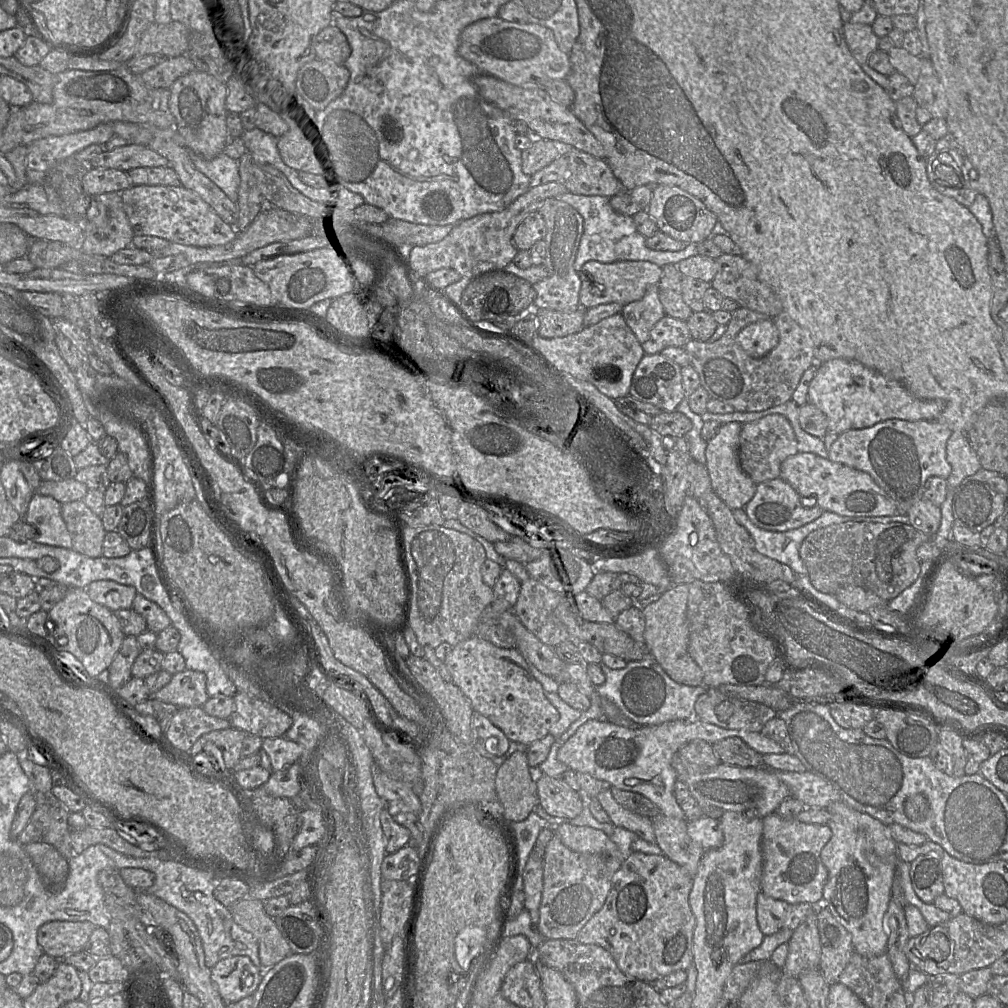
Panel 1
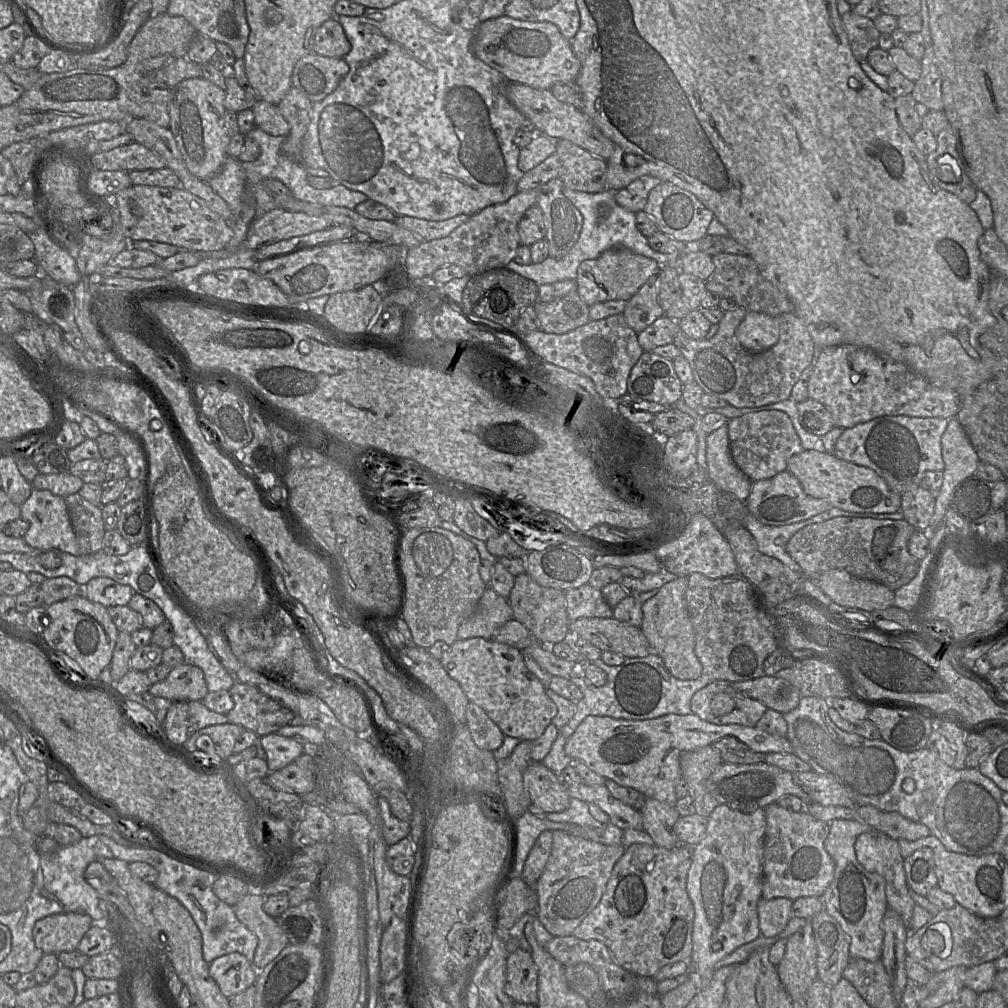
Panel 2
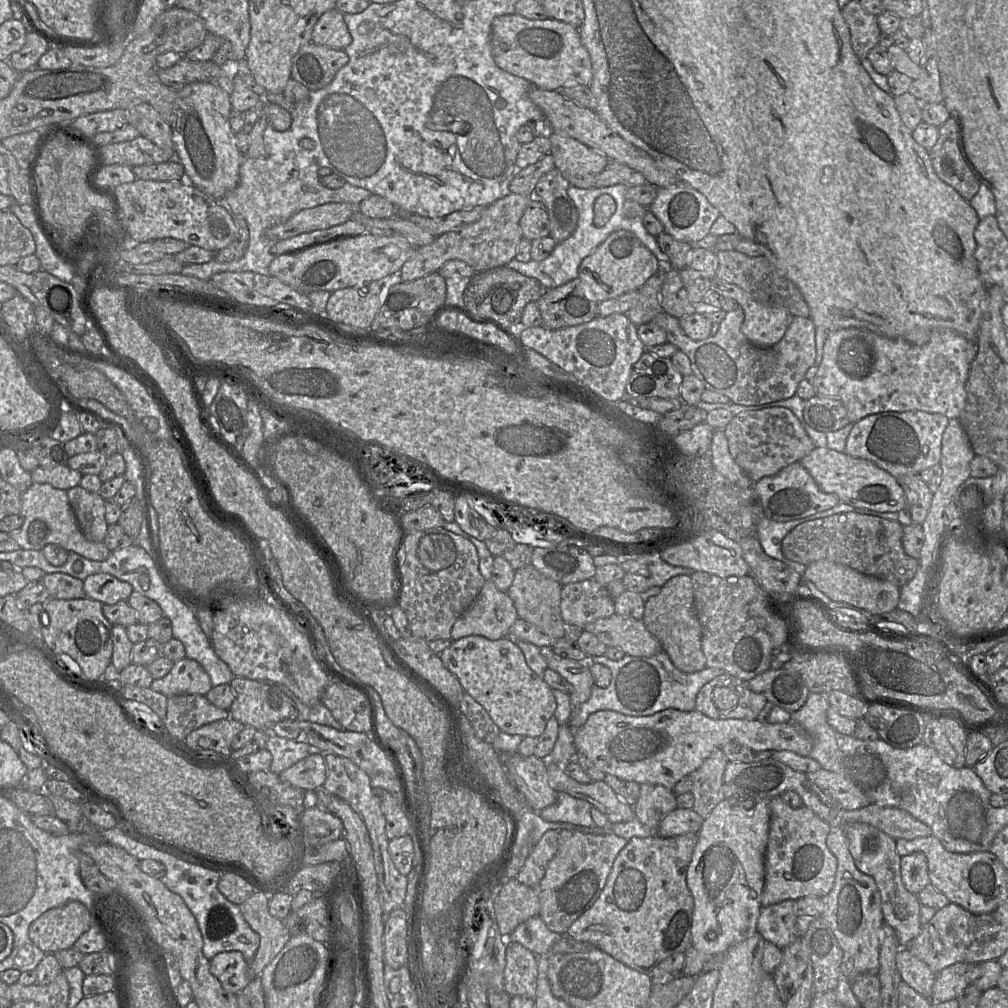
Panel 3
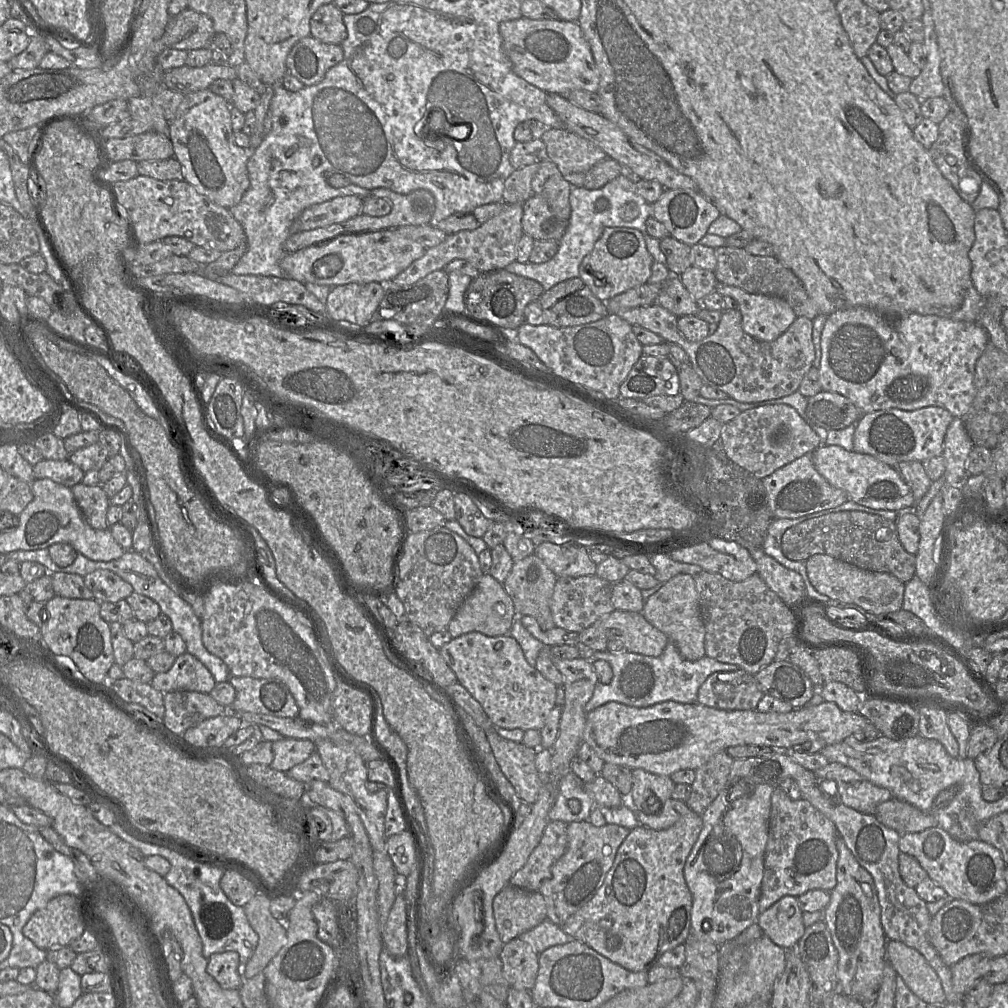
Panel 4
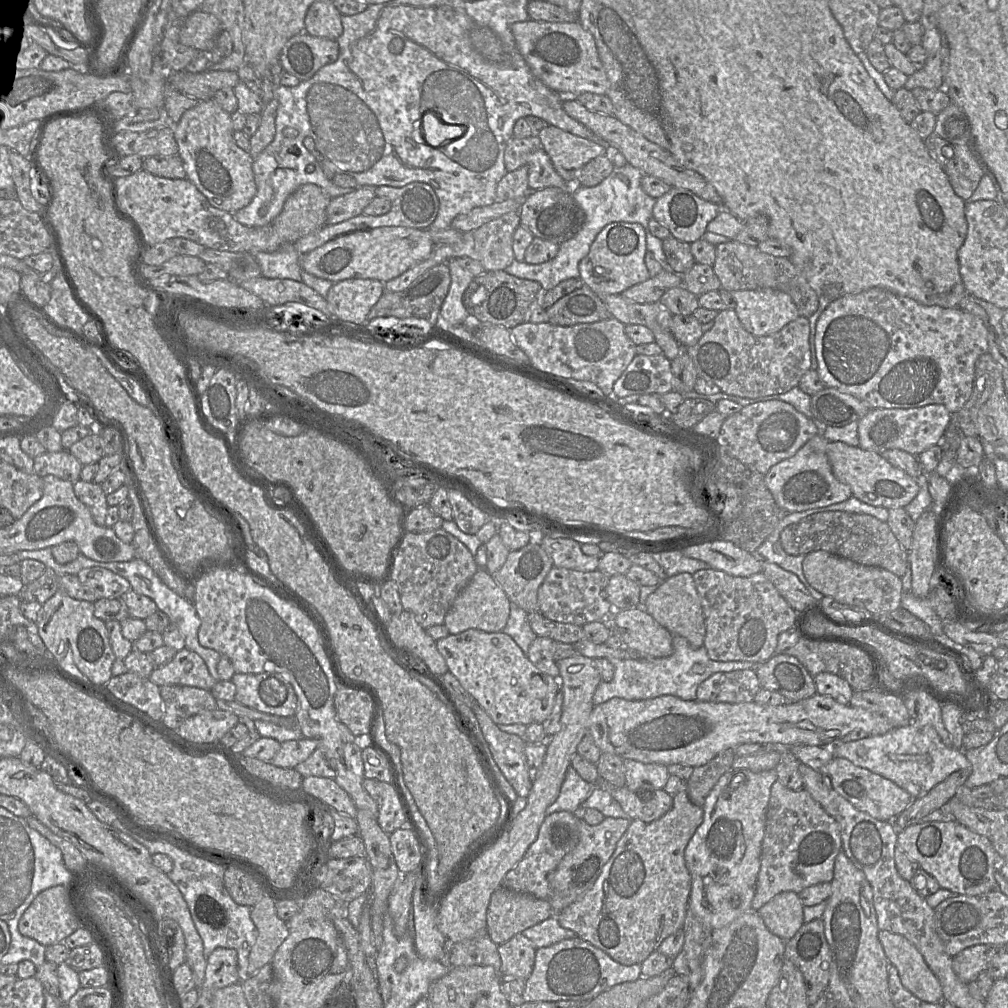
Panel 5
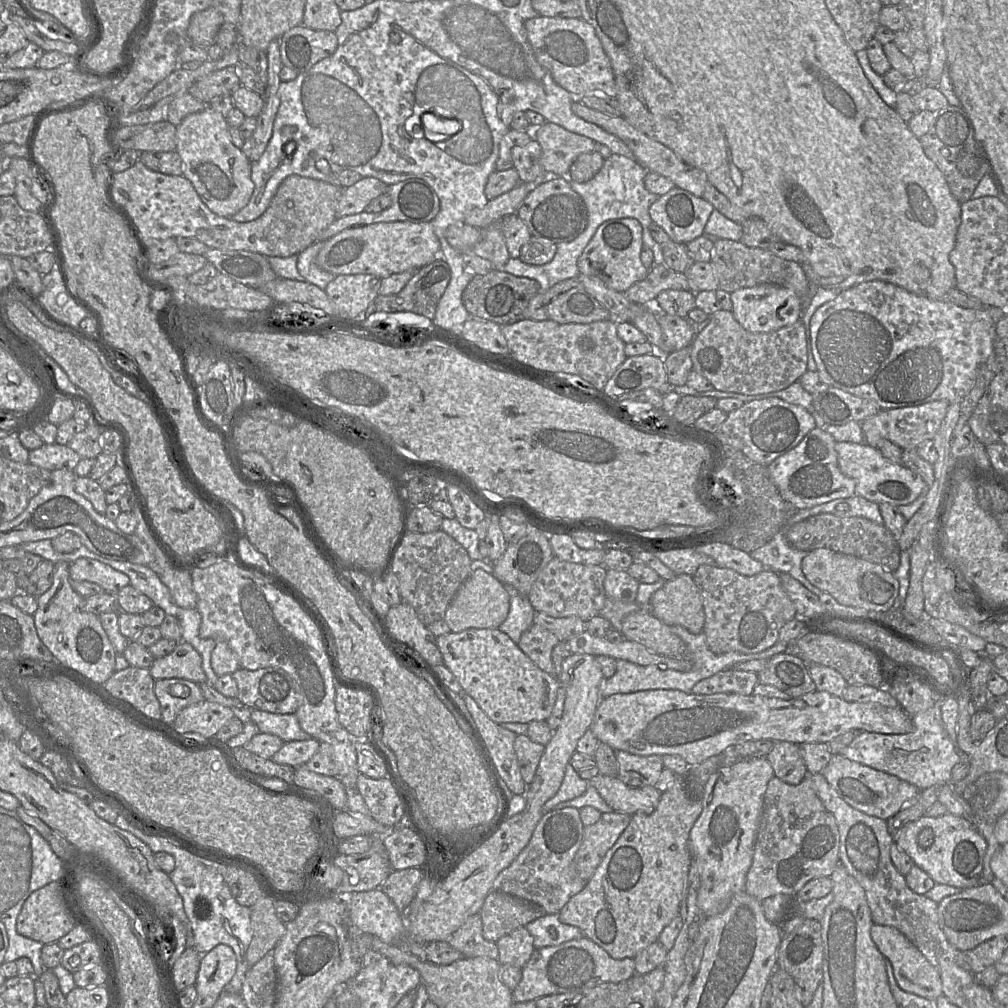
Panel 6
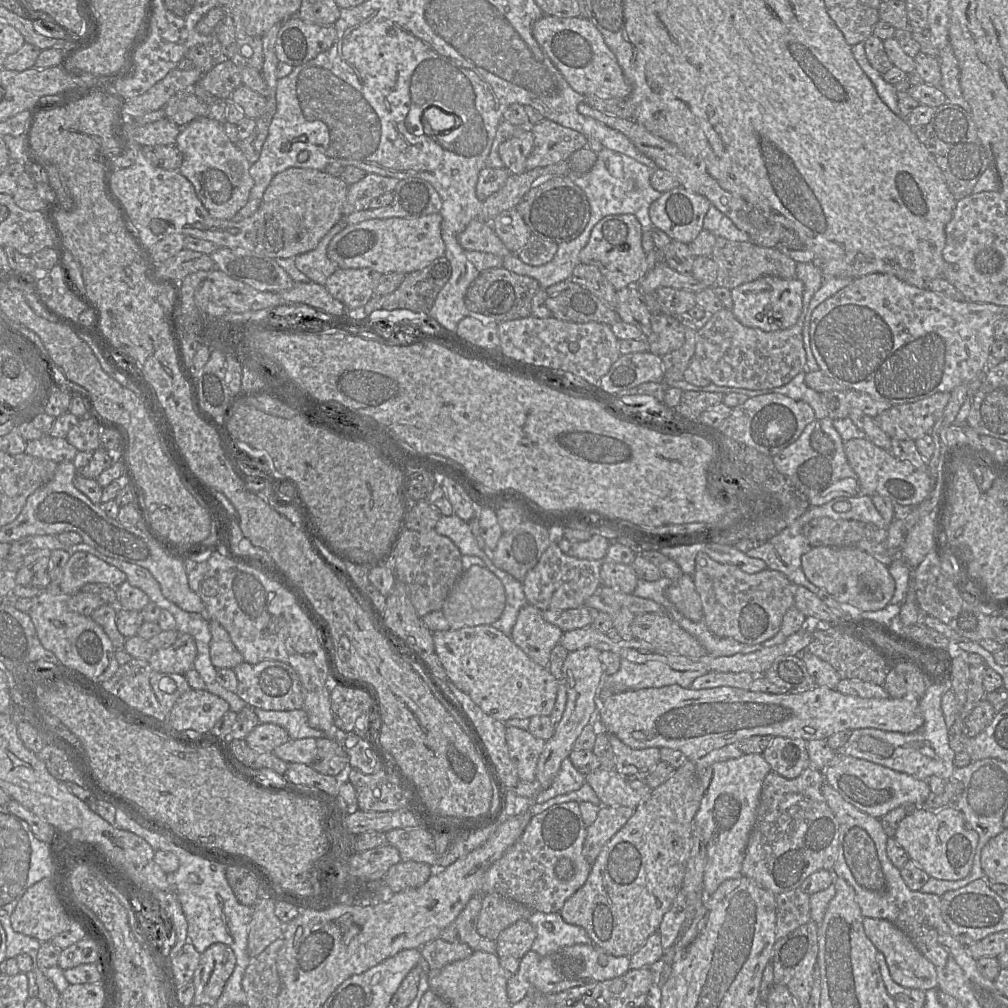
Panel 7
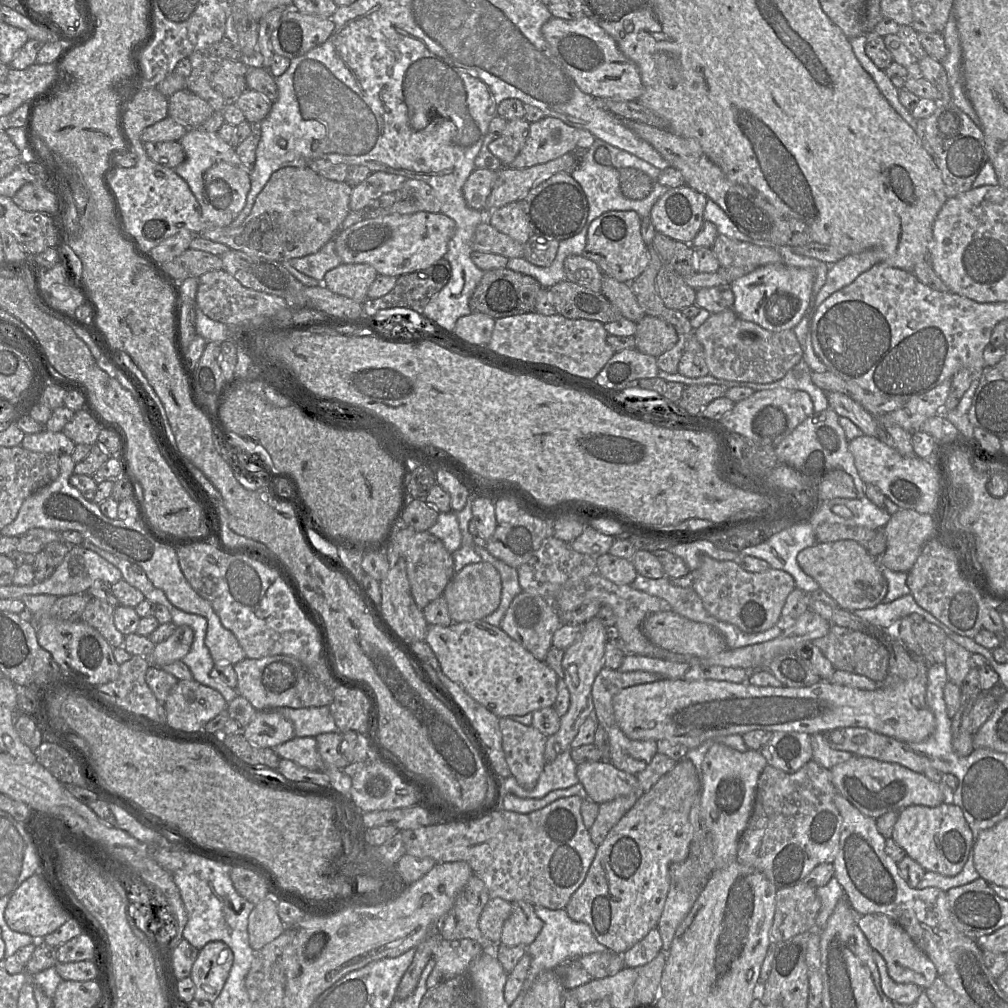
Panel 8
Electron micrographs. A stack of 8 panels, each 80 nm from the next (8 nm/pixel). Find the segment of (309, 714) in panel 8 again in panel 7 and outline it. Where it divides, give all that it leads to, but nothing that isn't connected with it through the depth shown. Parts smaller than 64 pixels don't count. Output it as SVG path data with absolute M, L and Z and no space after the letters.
M255 707L253 710L260 723L272 723L282 727L290 739L325 737L322 731L309 726L307 714L303 709L267 711Z

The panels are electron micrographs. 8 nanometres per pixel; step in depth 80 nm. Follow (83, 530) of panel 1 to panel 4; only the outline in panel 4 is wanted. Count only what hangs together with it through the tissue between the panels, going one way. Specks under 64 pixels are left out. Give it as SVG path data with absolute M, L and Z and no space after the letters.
M78 483L71 487L71 491L86 522L96 530L108 529L107 511L110 501L101 484L87 486Z

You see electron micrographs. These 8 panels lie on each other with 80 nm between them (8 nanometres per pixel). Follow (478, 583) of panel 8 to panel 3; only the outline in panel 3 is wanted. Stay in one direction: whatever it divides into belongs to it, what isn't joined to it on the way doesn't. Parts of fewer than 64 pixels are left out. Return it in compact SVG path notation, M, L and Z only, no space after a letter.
M491 579L486 580L469 608L455 621L451 640L480 635L496 640L509 635L518 615L507 592L500 591Z

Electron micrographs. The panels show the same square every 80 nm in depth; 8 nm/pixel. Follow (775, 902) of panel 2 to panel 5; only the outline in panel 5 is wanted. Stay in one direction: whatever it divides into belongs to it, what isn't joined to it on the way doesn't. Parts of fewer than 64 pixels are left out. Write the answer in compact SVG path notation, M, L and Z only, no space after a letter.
M781 892L763 905L758 913L772 934L788 941L804 924L803 907L797 893Z

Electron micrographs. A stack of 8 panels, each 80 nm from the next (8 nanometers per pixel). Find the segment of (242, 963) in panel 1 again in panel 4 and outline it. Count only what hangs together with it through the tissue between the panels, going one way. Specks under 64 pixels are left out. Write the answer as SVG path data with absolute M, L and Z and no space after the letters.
M236 951L212 954L208 959L206 971L223 989L239 989L243 983Z

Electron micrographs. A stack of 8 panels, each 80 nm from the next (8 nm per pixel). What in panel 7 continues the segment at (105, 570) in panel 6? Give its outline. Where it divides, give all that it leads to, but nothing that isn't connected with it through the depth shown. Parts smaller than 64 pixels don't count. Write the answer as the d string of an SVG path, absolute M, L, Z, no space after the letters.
M75 552L66 563L60 590L64 594L73 595L88 583L105 584L118 587L127 581L124 572L111 566L96 556L86 552Z

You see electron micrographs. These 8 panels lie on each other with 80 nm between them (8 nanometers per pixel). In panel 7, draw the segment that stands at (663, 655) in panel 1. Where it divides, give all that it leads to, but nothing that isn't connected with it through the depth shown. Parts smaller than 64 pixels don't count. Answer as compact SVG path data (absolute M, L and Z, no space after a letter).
M683 574L666 589L666 597L687 619L699 622L703 619L701 598L691 575Z

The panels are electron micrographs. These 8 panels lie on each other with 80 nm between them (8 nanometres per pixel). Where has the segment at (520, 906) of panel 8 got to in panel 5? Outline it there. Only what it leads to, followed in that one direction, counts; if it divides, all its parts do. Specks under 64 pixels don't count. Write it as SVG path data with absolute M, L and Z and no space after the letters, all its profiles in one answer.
M522 933L498 946L501 958L501 978L527 980L534 968L536 947Z

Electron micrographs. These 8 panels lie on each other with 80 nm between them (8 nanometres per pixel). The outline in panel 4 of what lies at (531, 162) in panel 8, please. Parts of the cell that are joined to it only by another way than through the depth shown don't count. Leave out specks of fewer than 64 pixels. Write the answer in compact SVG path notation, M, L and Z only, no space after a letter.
M543 127L541 140L545 144L544 157L557 166L572 187L583 187L588 170L607 157L601 148L565 128Z

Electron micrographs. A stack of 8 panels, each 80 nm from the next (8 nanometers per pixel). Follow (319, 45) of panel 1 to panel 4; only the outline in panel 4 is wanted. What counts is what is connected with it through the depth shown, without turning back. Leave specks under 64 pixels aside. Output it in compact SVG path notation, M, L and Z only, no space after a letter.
M334 3L319 7L310 20L310 36L324 43L339 44L346 39L343 13Z

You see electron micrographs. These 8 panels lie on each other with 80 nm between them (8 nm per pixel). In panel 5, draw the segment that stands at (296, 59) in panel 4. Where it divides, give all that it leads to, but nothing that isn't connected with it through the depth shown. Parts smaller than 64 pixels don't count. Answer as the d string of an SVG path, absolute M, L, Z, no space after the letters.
M302 32L291 37L284 45L279 62L284 69L300 81L312 78L320 68L338 59L336 40L316 37Z

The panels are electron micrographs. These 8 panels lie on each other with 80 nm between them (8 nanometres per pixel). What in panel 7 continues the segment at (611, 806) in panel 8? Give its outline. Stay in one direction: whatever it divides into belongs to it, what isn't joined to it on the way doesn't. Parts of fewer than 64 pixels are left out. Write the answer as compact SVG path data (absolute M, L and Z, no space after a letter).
M601 806L594 823L587 828L583 855L592 865L604 845L628 822L635 809L624 806Z

